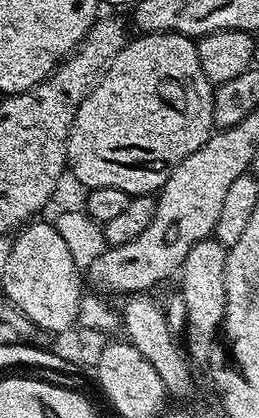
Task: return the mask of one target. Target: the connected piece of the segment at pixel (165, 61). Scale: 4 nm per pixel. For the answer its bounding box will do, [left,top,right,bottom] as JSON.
[66,32,215,197]

